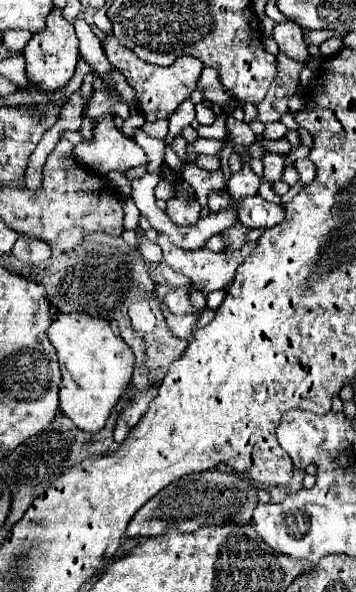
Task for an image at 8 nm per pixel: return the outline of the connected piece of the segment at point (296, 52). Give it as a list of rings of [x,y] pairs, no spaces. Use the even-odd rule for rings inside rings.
[[[288,20],[288,22],[276,24],[274,30],[272,30],[272,36],[278,42],[280,50],[284,50],[290,58],[300,60],[300,62],[306,62],[310,58],[306,44],[304,44],[304,38],[302,38],[304,32],[296,22]]]

